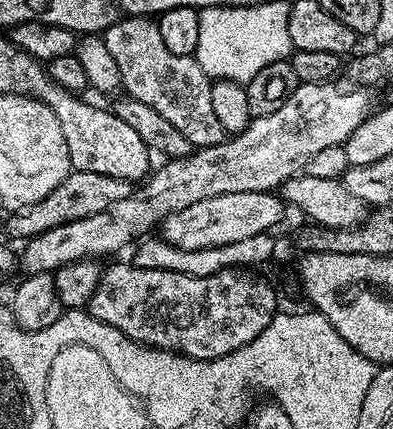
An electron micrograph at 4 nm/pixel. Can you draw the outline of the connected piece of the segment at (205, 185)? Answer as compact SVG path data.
M339 82L330 83L301 83L298 89L282 105L282 109L277 109L275 113L270 113L266 117L258 117L248 124L246 130L241 135L233 135L225 138L223 143L213 147L201 147L193 150L191 155L183 156L180 159L169 158L164 161L160 168L153 170L133 190L130 197L118 201L118 205L110 205L102 213L94 213L94 217L82 217L82 221L70 221L61 227L50 229L46 233L37 235L36 238L27 240L23 244L24 255L19 256L18 263L23 270L30 275L37 275L43 271L55 273L60 267L74 261L83 259L99 260L100 255L112 255L115 251L120 251L135 235L140 235L143 231L148 231L160 225L168 215L178 213L188 205L197 204L210 197L218 197L219 194L230 193L251 193L253 191L275 192L281 188L287 179L292 179L295 175L301 174L305 170L307 162L312 157L317 156L322 149L343 144L366 121L368 115L374 110L372 104L373 92L363 85L357 85L347 91L344 87L339 87Z

